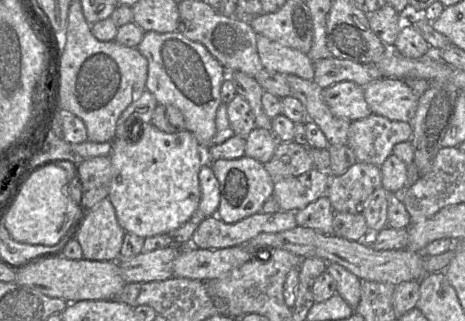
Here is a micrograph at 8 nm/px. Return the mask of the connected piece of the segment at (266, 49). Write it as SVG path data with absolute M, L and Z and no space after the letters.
M257 35L257 52L263 67L270 72L296 75L313 80L314 67L307 54Z

